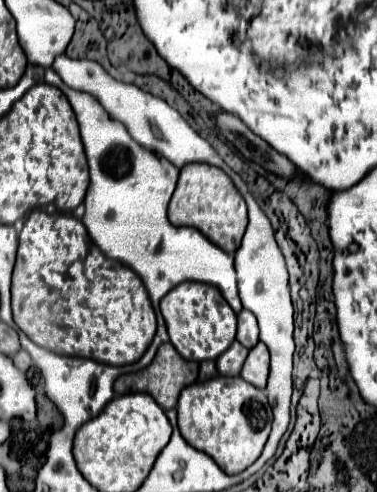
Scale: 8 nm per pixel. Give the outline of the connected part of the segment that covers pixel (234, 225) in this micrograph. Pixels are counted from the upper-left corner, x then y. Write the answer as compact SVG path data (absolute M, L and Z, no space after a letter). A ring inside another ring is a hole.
M188 163L180 169L176 191L170 199L168 219L172 225L188 225L202 231L214 245L234 253L242 241L248 225L246 201L232 183L232 179L218 167L208 163Z

